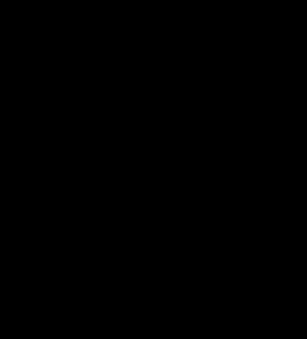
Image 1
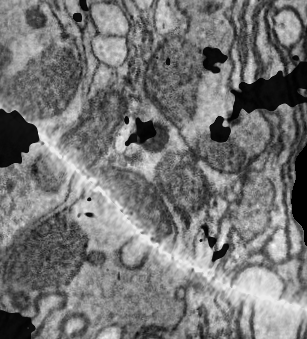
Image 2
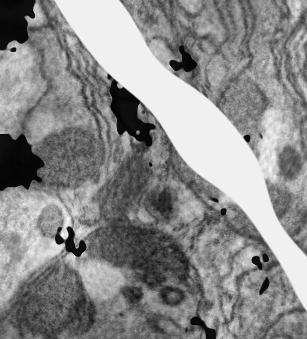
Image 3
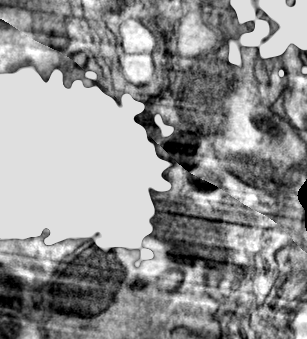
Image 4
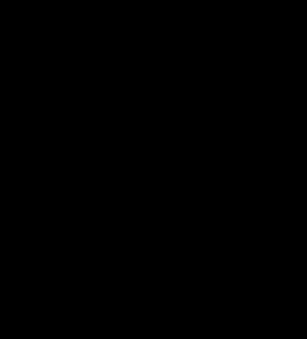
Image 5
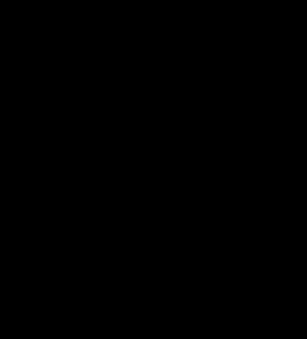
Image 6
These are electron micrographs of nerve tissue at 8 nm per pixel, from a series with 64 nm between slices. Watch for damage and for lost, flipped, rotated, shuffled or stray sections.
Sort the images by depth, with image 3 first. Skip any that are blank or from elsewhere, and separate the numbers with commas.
3, 4, 2

